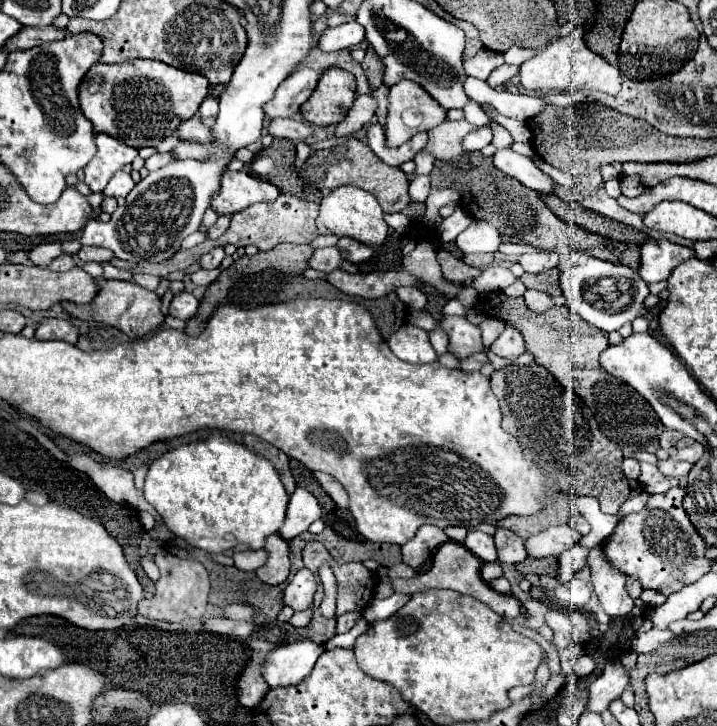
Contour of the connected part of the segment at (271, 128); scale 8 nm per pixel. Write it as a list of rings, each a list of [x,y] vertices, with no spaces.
[[[272,119],[268,125],[268,133],[290,141],[306,141],[308,137],[314,135],[312,127],[300,119]]]

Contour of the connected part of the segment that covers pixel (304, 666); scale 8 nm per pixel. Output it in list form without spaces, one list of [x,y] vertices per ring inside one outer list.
[[[296,641],[274,649],[262,669],[266,683],[272,689],[294,687],[302,683],[310,673],[324,647],[312,641]]]

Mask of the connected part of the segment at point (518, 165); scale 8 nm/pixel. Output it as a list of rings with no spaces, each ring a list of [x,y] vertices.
[[[510,147],[506,149],[498,149],[494,155],[494,165],[496,169],[500,169],[502,173],[506,173],[508,177],[520,181],[522,185],[538,191],[538,193],[552,193],[556,183],[546,177],[534,163],[530,157],[524,157],[516,151],[512,151]]]

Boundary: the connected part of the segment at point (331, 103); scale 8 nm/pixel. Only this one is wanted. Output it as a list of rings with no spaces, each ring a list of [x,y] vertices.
[[[330,67],[322,73],[320,85],[312,97],[302,105],[302,117],[312,125],[336,125],[340,123],[348,109],[352,107],[356,95],[356,79],[352,73]]]

